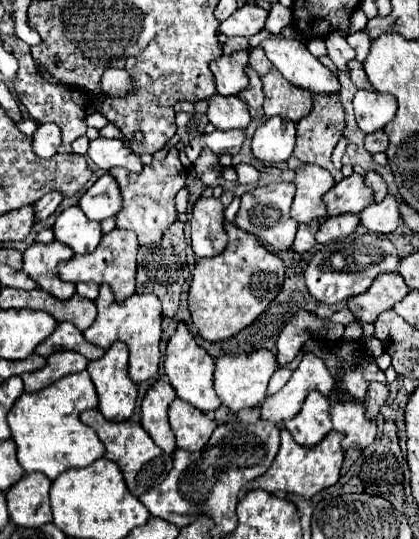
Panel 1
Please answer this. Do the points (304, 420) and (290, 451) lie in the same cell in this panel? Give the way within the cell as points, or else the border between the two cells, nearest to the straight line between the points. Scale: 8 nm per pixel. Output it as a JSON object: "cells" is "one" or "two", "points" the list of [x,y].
{"cells":"two","points":[[282,427],[291,433],[297,443],[305,447],[314,447],[325,438],[325,435],[328,435],[333,430]]}

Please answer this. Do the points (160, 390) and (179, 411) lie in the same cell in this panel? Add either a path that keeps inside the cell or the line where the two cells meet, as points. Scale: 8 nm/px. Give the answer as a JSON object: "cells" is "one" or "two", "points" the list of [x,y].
{"cells":"two","points":[[176,448],[176,439],[168,420],[168,410],[171,406],[171,403],[177,398]]}

